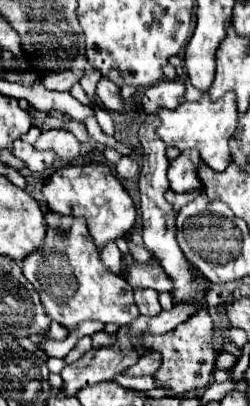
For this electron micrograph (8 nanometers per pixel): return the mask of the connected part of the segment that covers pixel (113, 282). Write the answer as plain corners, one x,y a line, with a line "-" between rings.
45,212
45,222
47,234
43,244
21,262
21,268
39,292
47,316
69,330
81,320
115,322
119,326
135,320
139,314
133,302
133,288
101,262
101,250
95,246
85,218

